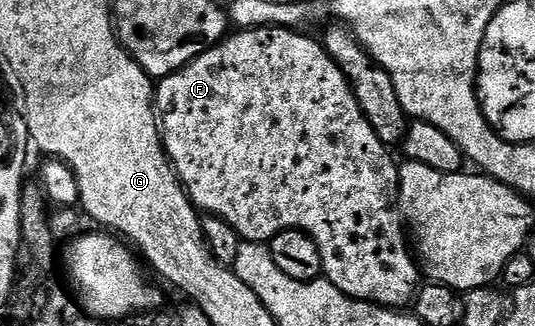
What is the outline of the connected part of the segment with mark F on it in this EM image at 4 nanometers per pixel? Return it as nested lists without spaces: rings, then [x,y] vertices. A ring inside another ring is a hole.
[[[278,26],[239,30],[234,33],[236,36],[228,35],[173,75],[162,77],[155,89],[155,99],[157,112],[161,117],[163,147],[167,149],[167,158],[196,209],[203,214],[218,216],[226,224],[233,226],[233,230],[244,241],[270,242],[282,229],[300,228],[317,242],[317,250],[321,250],[323,276],[333,282],[337,290],[355,300],[378,304],[380,308],[406,309],[421,287],[421,268],[409,247],[409,236],[405,231],[405,221],[399,206],[400,165],[395,164],[394,158],[387,153],[390,152],[388,145],[383,144],[377,134],[373,134],[373,126],[369,126],[351,84],[343,71],[335,65],[335,59],[324,50],[318,39],[310,40],[301,33],[299,30]]]

